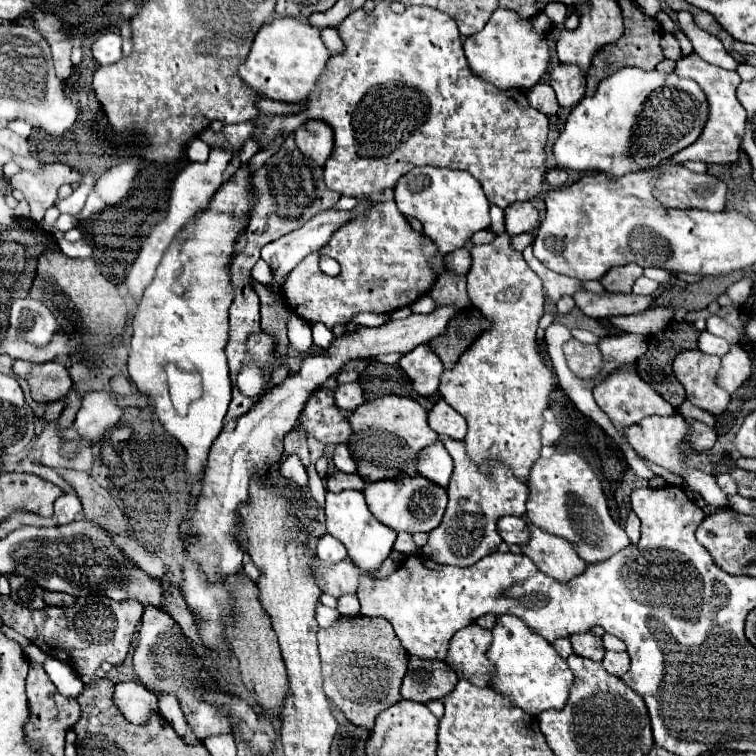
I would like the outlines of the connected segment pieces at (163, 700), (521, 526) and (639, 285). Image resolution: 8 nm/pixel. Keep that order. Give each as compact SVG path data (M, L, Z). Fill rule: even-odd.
M160 695L158 699L160 699L160 715L162 715L162 719L168 721L168 723L176 729L176 733L178 733L186 743L190 743L190 745L200 745L198 737L186 727L186 723L184 723L186 719L184 719L184 713L180 711L178 701L176 701L172 695Z
M504 515L502 519L498 519L498 533L506 543L516 543L516 545L524 545L530 539L526 519L512 515Z
M648 277L636 279L636 283L634 283L634 287L632 287L632 291L634 291L636 295L652 295L656 289L658 289L658 281L652 281L652 279L648 279Z

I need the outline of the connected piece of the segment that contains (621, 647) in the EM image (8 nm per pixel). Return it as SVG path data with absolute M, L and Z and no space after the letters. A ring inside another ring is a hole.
M604 633L602 639L604 639L606 649L610 649L610 651L626 651L626 643L622 639L618 639L618 637L610 635L610 633Z

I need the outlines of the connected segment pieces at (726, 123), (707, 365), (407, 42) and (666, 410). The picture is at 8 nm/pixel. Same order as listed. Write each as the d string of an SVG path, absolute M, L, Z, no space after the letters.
M696 53L680 57L676 61L676 73L680 77L694 79L702 87L702 91L706 91L706 97L710 103L710 119L708 119L702 135L698 137L698 141L692 143L690 147L678 151L678 155L674 155L674 159L672 159L672 163L684 163L684 161L732 163L732 161L736 161L740 155L740 143L742 143L742 137L746 131L746 111L736 97L736 87L740 83L740 75L736 71L728 71L718 65L710 65Z
M682 351L676 355L674 373L686 389L686 399L696 407L714 407L714 411L724 411L730 403L730 395L714 383L720 363L720 357L702 351Z
M378 3L376 9L372 13L366 13L364 9L358 9L354 13L350 13L340 25L338 25L338 31L346 43L346 51L338 57L332 57L328 63L326 63L326 71L324 71L324 77L320 77L318 81L318 99L316 99L316 89L312 91L310 99L308 99L308 107L298 113L298 115L286 115L286 117L278 117L278 115L258 115L258 123L254 125L252 121L246 121L246 123L238 123L238 125L230 125L230 127L224 127L222 133L214 133L212 129L206 129L200 139L206 141L208 145L218 145L218 143L224 143L228 141L232 147L234 147L234 155L236 151L240 151L240 145L248 139L248 137L256 137L260 141L260 145L268 145L276 135L290 135L294 133L302 123L306 123L308 119L324 119L328 125L332 125L334 129L334 151L332 155L328 157L326 165L324 165L324 181L326 181L326 187L330 187L332 191L338 191L340 195L350 195L350 197L356 197L356 199L364 199L364 197L370 197L372 193L380 193L388 187L394 187L396 181L408 173L412 167L420 167L420 165L432 165L432 167L448 167L448 169L460 169L460 171L468 171L472 177L478 179L478 183L482 185L488 201L492 205L498 205L500 209L506 209L510 203L514 201L532 201L540 191L542 191L542 183L544 183L544 173L546 173L546 139L548 139L548 117L536 109L530 107L526 95L520 91L520 89L508 89L508 91L500 91L496 89L494 85L482 81L478 75L474 75L468 67L468 61L466 61L466 55L464 55L464 49L462 49L462 41L460 41L460 33L458 33L458 27L454 23L454 19L450 19L448 15L444 15L442 11L438 9L432 9L432 7L406 7L406 11L402 15L394 13L390 9L388 3Z
M628 363L622 365L618 371L614 371L604 383L594 387L594 401L598 403L598 407L612 419L614 427L622 433L624 427L630 427L638 421L642 421L644 417L648 417L650 413L664 413L664 415L672 415L674 409L668 401L664 401L636 371L636 363Z

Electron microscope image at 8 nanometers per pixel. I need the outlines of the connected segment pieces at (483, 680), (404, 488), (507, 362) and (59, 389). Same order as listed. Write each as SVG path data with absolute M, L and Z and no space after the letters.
M468 625L450 641L448 659L446 663L454 667L460 679L474 683L474 669L476 669L476 687L488 687L490 675L494 671L494 663L486 659L486 651L492 643L492 633L478 625Z
M398 475L396 479L382 479L366 485L364 489L366 503L372 511L372 515L378 517L378 521L386 523L394 531L406 531L406 533L430 533L438 523L442 521L444 509L446 509L446 489L436 485L434 481L426 479L424 475Z
M502 233L490 245L472 247L472 269L468 271L468 297L474 307L478 307L486 319L492 321L492 329L482 333L478 341L466 351L454 369L446 369L440 377L440 395L454 407L468 423L468 433L464 437L466 453L470 461L484 471L490 471L490 463L506 465L516 479L528 483L530 469L540 457L540 429L544 425L542 413L548 407L550 391L554 387L552 371L542 363L536 347L538 321L544 315L544 289L540 277L528 267L520 251L510 247L510 235Z
M14 361L14 375L26 379L30 385L32 399L38 403L50 403L56 399L64 399L72 389L72 377L68 369L56 361L50 363L26 363Z

